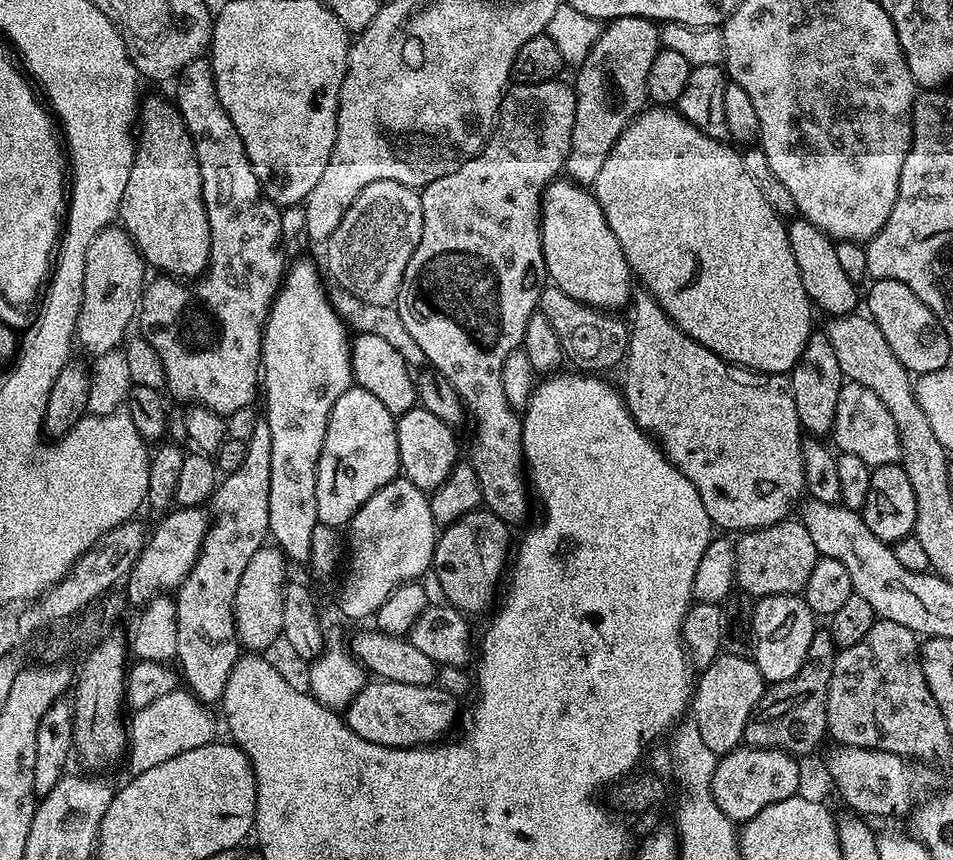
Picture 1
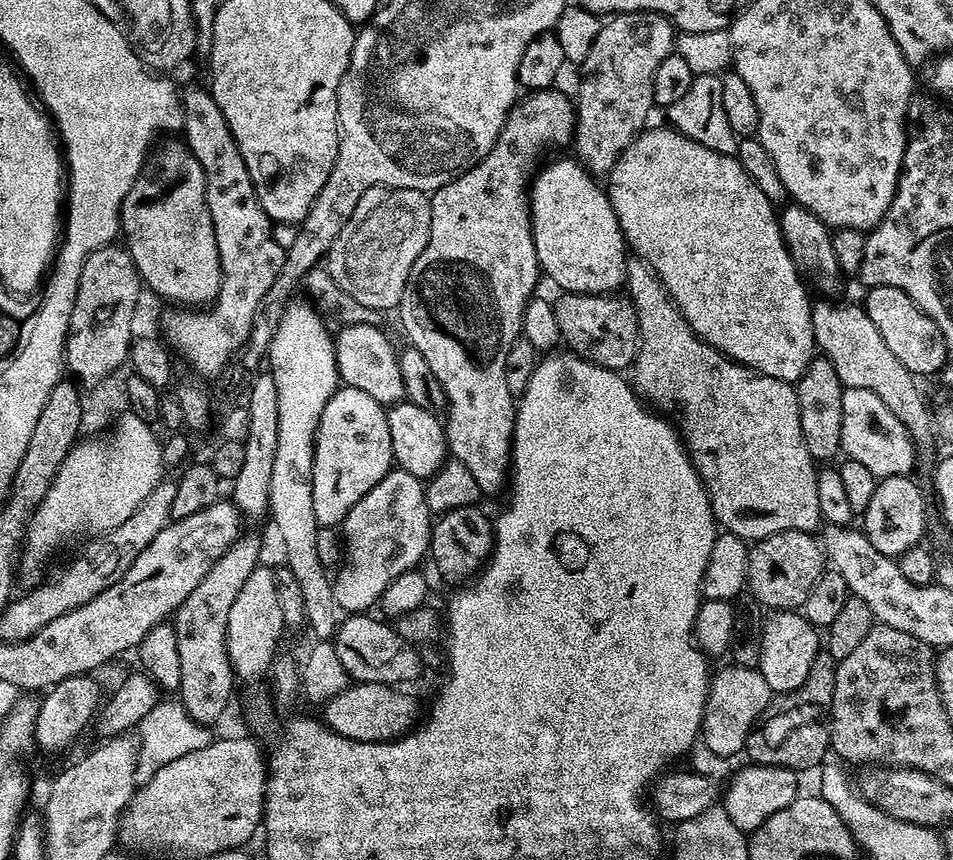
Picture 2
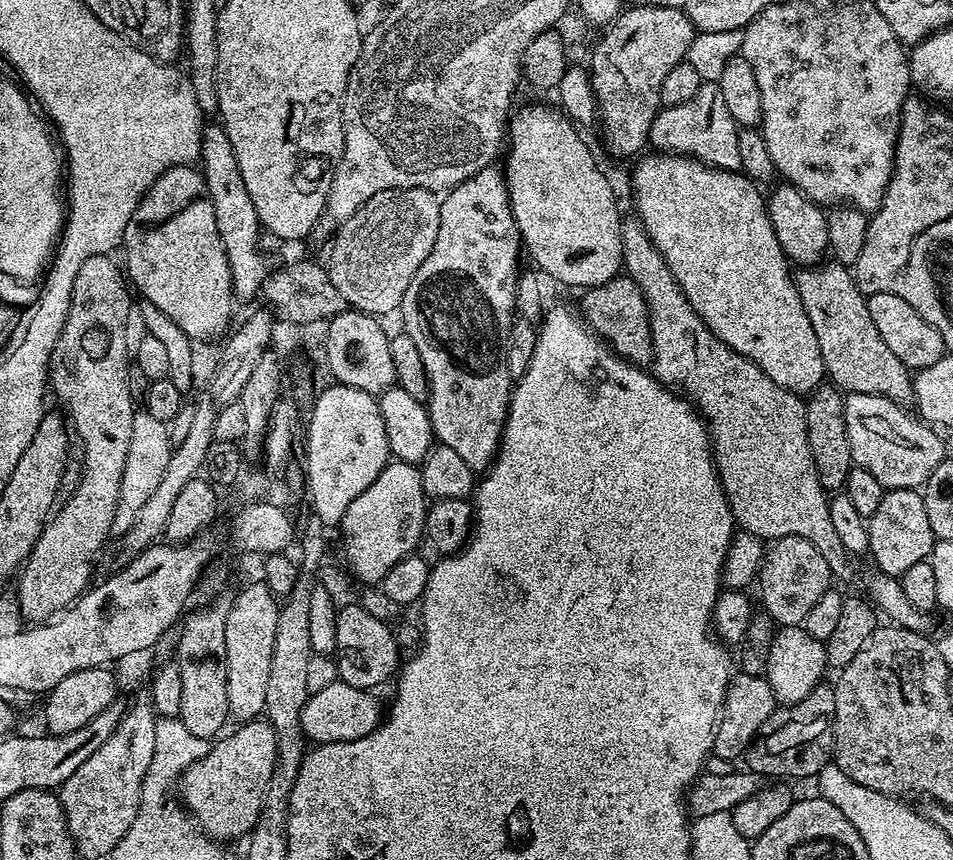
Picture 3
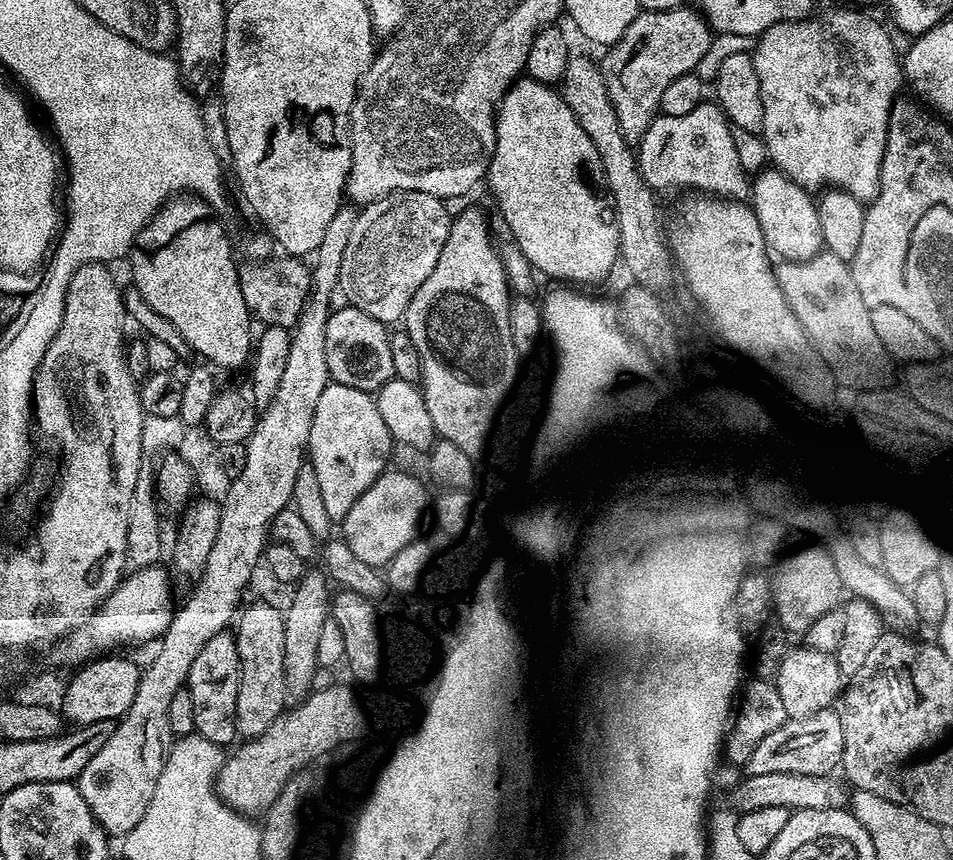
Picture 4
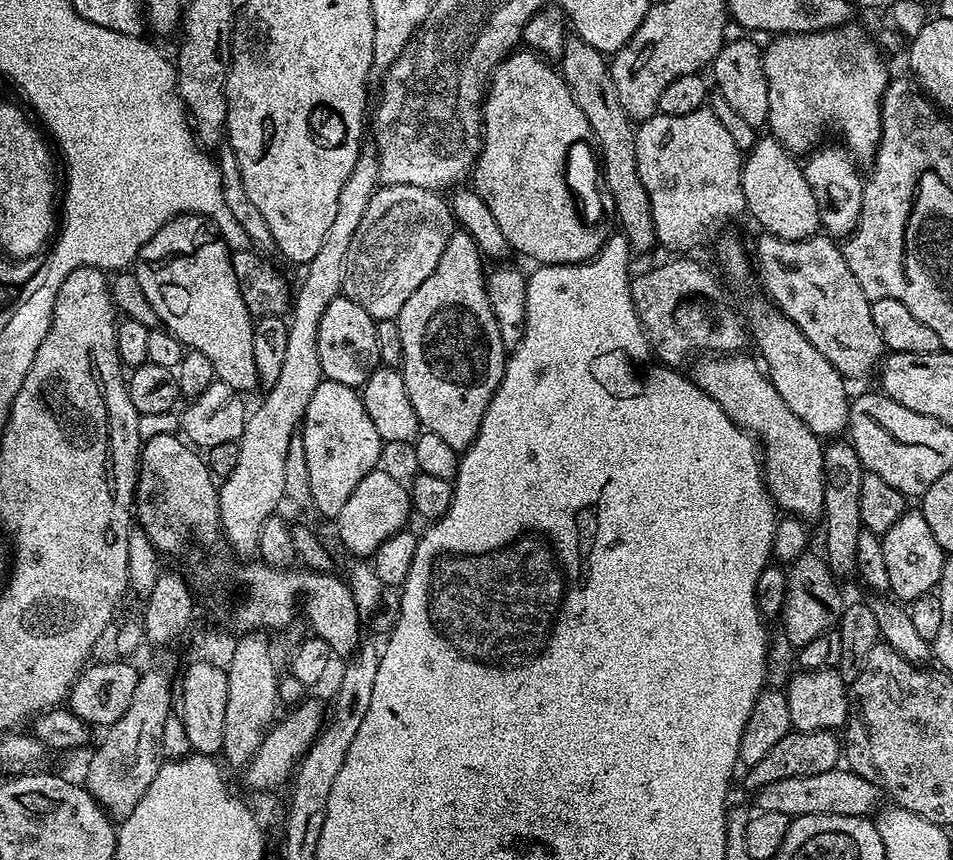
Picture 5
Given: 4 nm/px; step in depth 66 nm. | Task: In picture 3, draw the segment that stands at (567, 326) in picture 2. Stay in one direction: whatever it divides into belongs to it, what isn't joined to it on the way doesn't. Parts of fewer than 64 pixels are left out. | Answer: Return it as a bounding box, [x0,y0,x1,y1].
[579,274,652,366]

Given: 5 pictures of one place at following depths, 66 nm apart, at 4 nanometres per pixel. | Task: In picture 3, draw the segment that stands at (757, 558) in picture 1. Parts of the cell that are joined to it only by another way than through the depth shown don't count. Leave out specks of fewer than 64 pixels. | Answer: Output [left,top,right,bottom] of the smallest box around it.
[758,536,834,628]

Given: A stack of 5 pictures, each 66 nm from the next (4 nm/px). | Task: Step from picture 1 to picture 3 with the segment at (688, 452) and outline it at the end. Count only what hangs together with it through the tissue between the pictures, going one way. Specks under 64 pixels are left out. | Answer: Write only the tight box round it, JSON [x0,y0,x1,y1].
[620,219,850,577]

